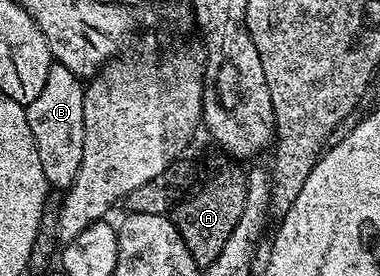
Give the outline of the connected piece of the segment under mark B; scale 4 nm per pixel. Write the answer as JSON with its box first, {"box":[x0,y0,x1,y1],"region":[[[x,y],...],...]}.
{"box":[27,65,84,192],"region":[[[51,65],[48,80],[44,80],[44,88],[40,88],[40,96],[27,104],[28,128],[32,128],[32,140],[36,144],[36,152],[40,152],[40,168],[44,168],[47,187],[54,186],[59,192],[69,190],[74,182],[76,172],[80,168],[80,160],[84,156],[84,89],[83,79],[76,77],[71,70],[63,66]]]}

